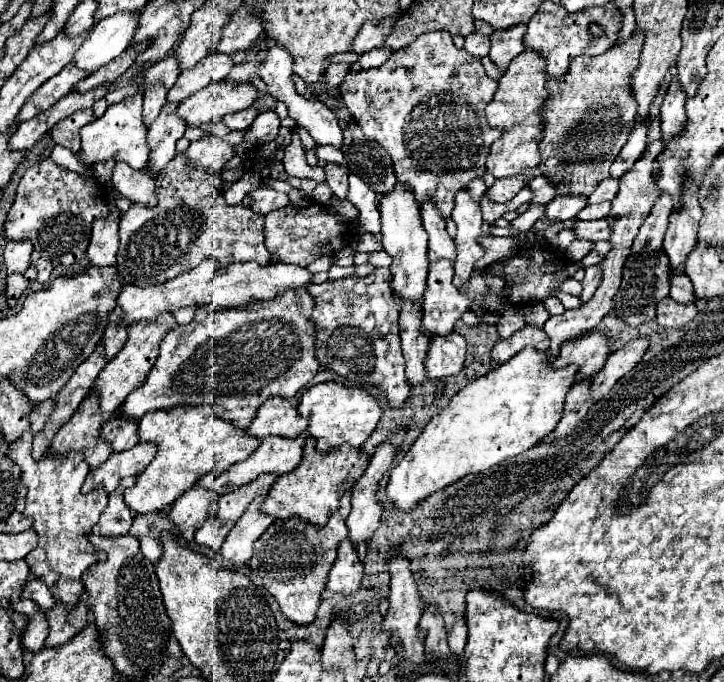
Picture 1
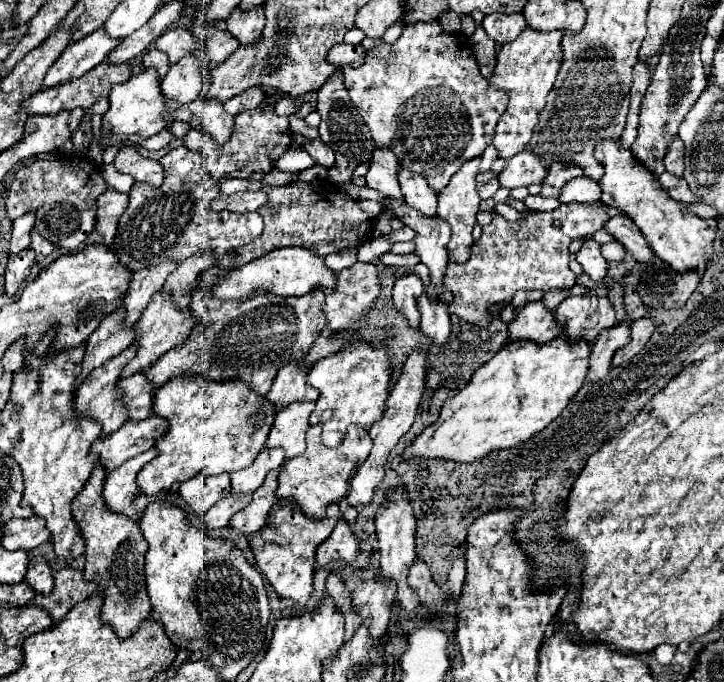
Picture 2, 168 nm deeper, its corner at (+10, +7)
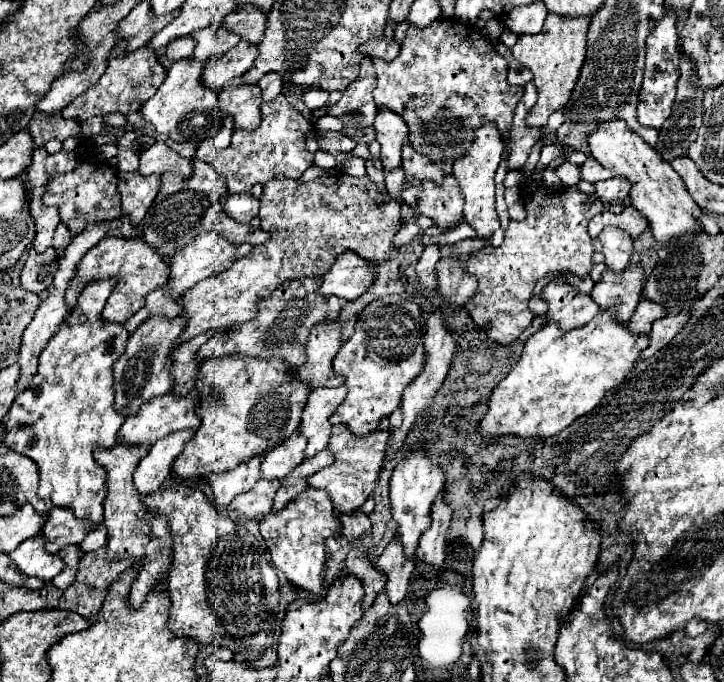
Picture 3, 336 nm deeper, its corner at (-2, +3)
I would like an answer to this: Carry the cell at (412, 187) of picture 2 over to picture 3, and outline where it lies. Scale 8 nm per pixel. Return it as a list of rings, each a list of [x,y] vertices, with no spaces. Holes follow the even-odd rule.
[[[406,141],[402,147],[402,169],[404,173],[412,175],[416,181],[432,181],[432,183],[442,183],[442,169],[430,163],[424,155],[416,153],[412,145]]]

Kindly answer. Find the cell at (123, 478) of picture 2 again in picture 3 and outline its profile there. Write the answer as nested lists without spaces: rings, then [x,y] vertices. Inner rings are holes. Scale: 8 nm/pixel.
[[[186,429],[180,433],[166,435],[164,439],[156,441],[148,455],[140,459],[136,471],[134,471],[134,485],[140,495],[152,495],[162,485],[162,481],[170,475],[172,461],[180,455],[186,441],[192,439],[194,431]]]

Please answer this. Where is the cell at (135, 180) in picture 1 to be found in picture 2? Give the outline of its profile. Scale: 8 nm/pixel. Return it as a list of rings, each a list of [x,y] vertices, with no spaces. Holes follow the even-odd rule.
[[[126,145],[120,149],[120,153],[114,159],[114,167],[120,173],[132,175],[136,181],[150,183],[152,187],[160,187],[164,181],[164,169],[158,161],[142,157],[132,145]]]

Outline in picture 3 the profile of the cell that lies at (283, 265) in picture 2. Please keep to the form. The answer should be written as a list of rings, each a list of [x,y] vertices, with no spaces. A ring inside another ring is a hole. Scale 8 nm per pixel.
[[[352,251],[336,255],[336,261],[322,275],[322,285],[316,293],[336,295],[340,299],[352,301],[360,297],[374,281],[374,271],[368,267],[368,261],[358,257]]]

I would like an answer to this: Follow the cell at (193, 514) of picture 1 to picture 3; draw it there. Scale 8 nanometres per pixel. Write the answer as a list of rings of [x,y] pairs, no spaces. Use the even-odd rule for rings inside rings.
[[[256,457],[246,463],[240,463],[240,467],[232,471],[210,477],[210,485],[214,491],[214,503],[218,509],[228,507],[228,503],[236,495],[246,493],[256,485],[256,481],[260,479],[260,461],[262,457]]]

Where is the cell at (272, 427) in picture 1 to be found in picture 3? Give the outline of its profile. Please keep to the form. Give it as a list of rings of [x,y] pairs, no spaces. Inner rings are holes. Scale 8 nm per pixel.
[[[332,321],[326,327],[312,329],[306,347],[306,363],[296,373],[296,379],[306,383],[310,391],[342,385],[342,377],[336,377],[332,373],[332,359],[342,345],[340,339],[342,329],[338,327],[338,321]]]

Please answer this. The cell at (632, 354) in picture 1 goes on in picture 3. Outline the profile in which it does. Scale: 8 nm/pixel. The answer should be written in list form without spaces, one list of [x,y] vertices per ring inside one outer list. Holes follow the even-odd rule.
[[[680,311],[676,315],[668,315],[668,317],[658,319],[656,323],[652,323],[652,333],[650,333],[650,339],[648,339],[650,347],[646,347],[642,351],[640,359],[648,359],[658,349],[662,349],[686,325],[686,321],[688,321],[688,311]]]

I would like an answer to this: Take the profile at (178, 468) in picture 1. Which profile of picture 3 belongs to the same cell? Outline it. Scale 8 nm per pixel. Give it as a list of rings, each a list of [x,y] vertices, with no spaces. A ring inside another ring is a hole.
[[[206,359],[200,363],[200,371],[196,375],[196,391],[200,395],[200,403],[196,405],[196,415],[200,417],[200,427],[194,437],[186,443],[184,451],[176,457],[172,465],[172,475],[178,479],[190,477],[208,477],[220,475],[222,471],[232,471],[240,463],[268,453],[272,447],[280,445],[288,435],[292,435],[298,425],[310,395],[308,385],[300,383],[294,375],[288,375],[288,367],[280,359]]]

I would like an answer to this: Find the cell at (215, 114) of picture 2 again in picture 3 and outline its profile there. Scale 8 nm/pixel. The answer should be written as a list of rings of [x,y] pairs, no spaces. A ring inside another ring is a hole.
[[[232,79],[218,95],[218,107],[232,115],[234,129],[254,131],[260,123],[260,89],[258,85],[244,85],[240,79]]]

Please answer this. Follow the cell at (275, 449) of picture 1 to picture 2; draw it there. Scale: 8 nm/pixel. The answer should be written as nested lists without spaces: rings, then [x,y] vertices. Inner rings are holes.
[[[312,401],[290,403],[276,415],[276,423],[270,431],[266,447],[284,447],[286,459],[298,457],[306,449],[304,435],[308,431],[308,417],[314,409]]]

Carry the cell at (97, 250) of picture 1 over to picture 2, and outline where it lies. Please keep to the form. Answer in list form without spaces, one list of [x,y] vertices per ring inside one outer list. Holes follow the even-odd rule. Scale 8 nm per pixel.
[[[108,189],[98,199],[98,215],[96,215],[96,231],[104,237],[104,245],[110,245],[118,227],[122,213],[128,207],[128,193],[118,193]]]

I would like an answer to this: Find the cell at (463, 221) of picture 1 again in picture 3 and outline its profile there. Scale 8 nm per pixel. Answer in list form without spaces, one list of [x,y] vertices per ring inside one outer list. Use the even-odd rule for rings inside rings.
[[[488,123],[476,129],[476,137],[474,137],[470,151],[464,157],[456,159],[454,171],[452,171],[458,183],[458,189],[464,197],[464,217],[468,225],[476,231],[476,237],[482,241],[490,241],[494,229],[500,227],[496,207],[494,207],[494,173],[502,161],[502,149],[504,149],[502,135],[496,131],[492,123]]]

